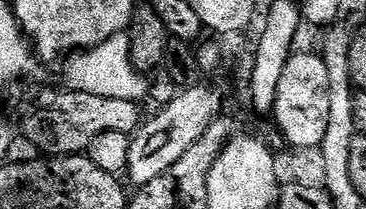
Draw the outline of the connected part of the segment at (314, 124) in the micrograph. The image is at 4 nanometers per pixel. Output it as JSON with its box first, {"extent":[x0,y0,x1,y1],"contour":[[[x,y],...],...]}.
{"extent":[273,52,329,148],"contour":[[[303,52],[300,56],[292,55],[290,59],[282,65],[281,68],[281,82],[277,86],[277,102],[275,103],[275,111],[273,113],[273,121],[279,127],[279,132],[288,140],[287,144],[291,148],[303,148],[303,147],[320,147],[326,134],[326,128],[329,126],[329,73],[326,69],[325,62],[323,61],[322,55],[315,54],[315,56],[310,56],[309,53]]]}

